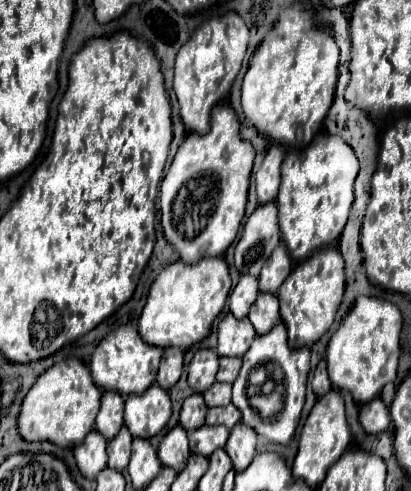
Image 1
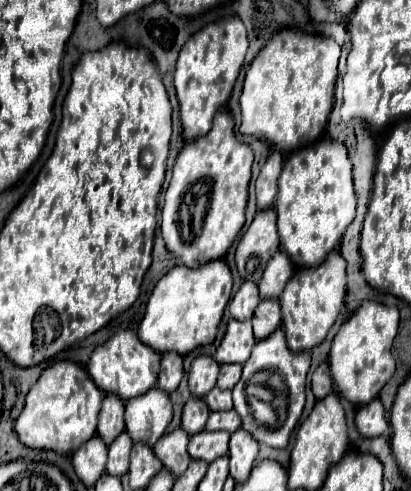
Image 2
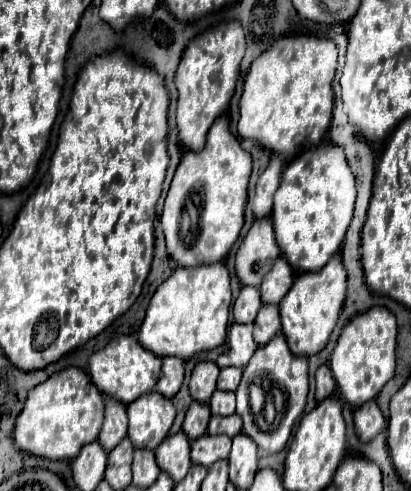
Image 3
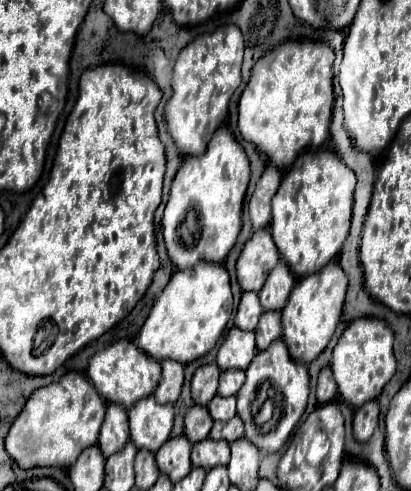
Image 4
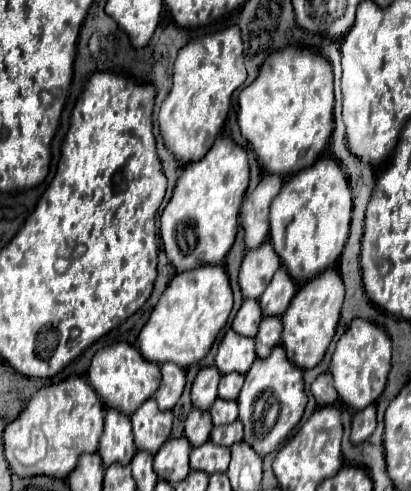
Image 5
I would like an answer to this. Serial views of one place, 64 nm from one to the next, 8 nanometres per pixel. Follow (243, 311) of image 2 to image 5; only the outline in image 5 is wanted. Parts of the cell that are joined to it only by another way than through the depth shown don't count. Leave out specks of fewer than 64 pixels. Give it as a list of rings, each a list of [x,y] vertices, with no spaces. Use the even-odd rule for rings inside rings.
[[[246,298],[232,322],[232,328],[244,336],[254,336],[258,332],[260,320],[262,320],[262,308],[260,308],[258,300]]]

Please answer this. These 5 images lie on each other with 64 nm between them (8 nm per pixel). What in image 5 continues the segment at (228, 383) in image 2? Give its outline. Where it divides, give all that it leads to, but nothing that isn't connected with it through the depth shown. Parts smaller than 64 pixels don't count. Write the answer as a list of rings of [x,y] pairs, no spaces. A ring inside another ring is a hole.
[[[238,372],[224,374],[224,376],[220,378],[218,398],[224,398],[224,400],[236,400],[236,396],[240,394],[242,384],[244,384],[244,376],[242,376],[242,374],[238,374]]]

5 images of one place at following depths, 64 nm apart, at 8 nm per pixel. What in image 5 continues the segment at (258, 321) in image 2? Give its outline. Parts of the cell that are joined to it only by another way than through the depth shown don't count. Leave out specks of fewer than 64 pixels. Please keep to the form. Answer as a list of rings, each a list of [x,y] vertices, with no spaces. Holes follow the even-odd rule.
[[[264,316],[258,328],[258,334],[254,336],[256,340],[256,354],[260,358],[266,358],[276,344],[280,344],[280,334],[282,334],[282,322],[278,316]]]

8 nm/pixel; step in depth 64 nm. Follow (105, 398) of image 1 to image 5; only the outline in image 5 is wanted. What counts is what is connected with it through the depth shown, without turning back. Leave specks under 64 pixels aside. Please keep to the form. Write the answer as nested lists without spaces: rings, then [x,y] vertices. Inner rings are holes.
[[[108,408],[106,410],[106,422],[104,422],[104,434],[100,438],[98,454],[102,456],[104,466],[112,462],[130,462],[134,456],[134,440],[132,440],[132,428],[126,414],[120,410]]]

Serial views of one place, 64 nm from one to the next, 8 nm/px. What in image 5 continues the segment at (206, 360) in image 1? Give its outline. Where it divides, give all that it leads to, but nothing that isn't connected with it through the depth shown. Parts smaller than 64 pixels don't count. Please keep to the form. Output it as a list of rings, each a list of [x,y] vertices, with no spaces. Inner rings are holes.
[[[206,366],[198,372],[192,384],[192,404],[196,408],[208,410],[212,406],[212,400],[216,400],[218,380],[220,380],[220,372],[216,366]]]

